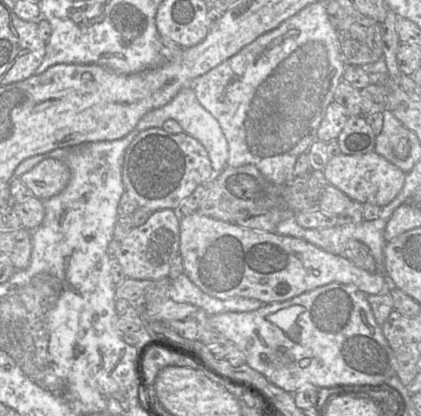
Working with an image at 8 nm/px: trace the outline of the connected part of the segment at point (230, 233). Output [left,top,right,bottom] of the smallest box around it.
[179,211,388,304]

